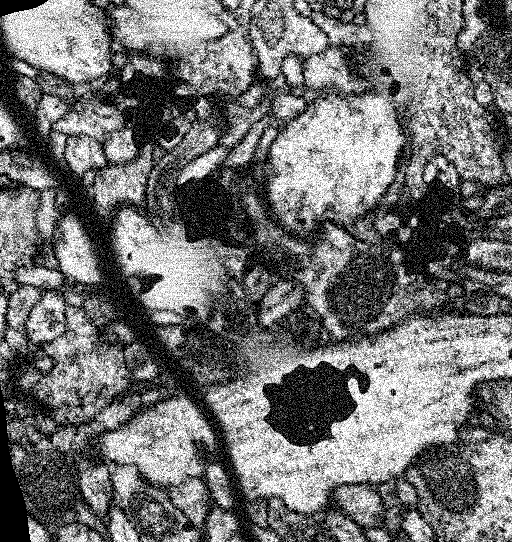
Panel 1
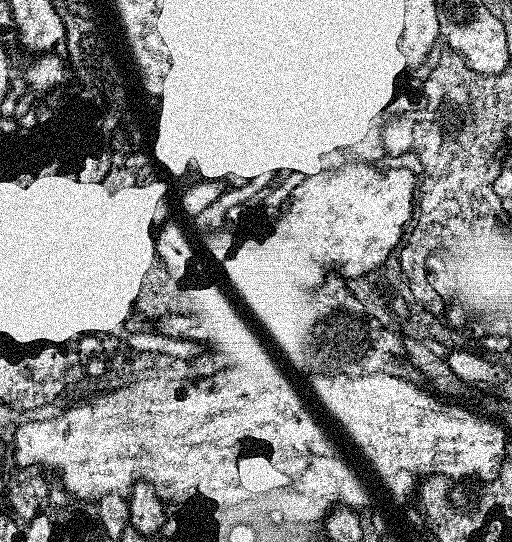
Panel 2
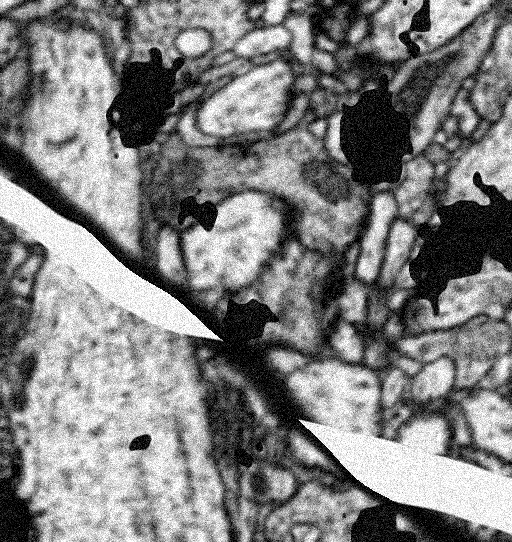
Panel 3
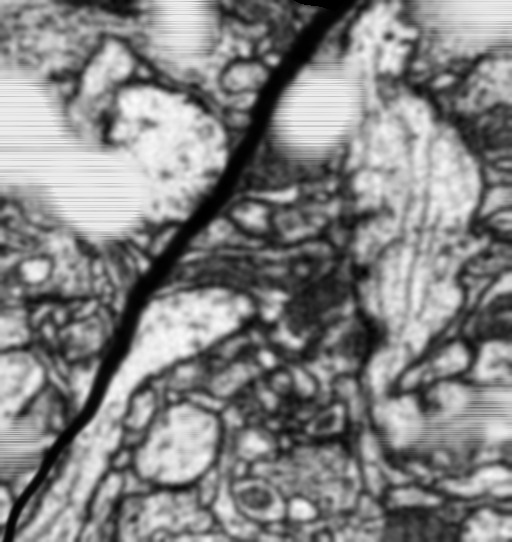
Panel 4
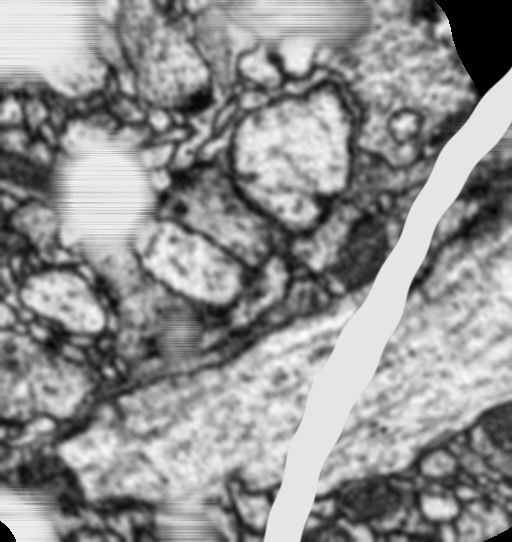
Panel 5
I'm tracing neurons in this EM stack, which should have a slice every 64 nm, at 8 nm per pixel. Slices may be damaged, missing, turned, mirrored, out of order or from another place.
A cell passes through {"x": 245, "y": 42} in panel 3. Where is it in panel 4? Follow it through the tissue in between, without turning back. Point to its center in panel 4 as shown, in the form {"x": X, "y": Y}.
{"x": 258, "y": 497}

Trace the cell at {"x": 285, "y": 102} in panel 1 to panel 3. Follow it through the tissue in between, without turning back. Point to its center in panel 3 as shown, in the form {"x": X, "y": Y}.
{"x": 392, "y": 387}

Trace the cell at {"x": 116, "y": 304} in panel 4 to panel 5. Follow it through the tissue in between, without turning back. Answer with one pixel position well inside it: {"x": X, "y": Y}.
{"x": 159, "y": 120}

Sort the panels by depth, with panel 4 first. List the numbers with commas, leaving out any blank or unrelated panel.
4, 1, 2, 5, 3

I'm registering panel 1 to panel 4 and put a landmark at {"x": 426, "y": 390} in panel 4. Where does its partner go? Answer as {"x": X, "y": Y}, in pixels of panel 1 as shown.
{"x": 188, "y": 466}

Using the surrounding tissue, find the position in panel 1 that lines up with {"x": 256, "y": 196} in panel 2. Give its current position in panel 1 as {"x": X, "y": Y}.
{"x": 239, "y": 161}

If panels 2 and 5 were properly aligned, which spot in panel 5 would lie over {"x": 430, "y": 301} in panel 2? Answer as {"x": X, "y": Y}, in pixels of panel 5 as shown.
{"x": 402, "y": 151}

